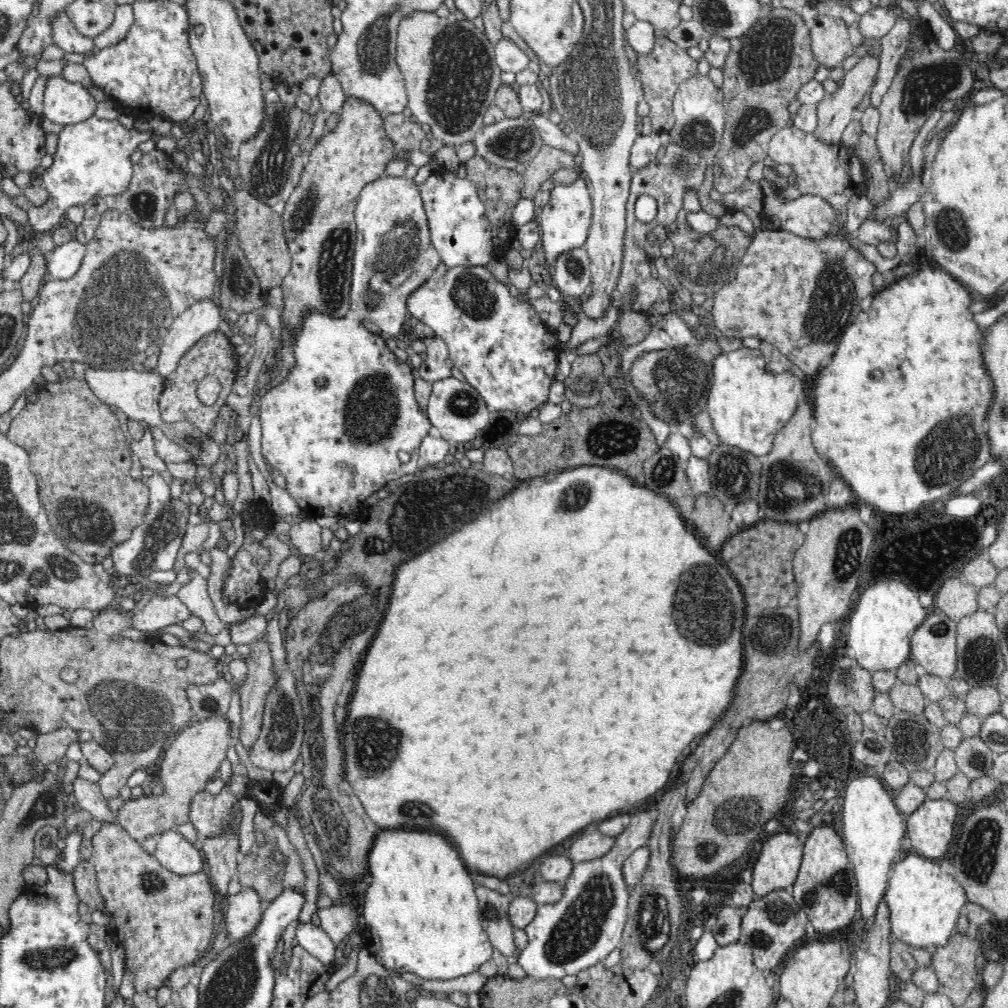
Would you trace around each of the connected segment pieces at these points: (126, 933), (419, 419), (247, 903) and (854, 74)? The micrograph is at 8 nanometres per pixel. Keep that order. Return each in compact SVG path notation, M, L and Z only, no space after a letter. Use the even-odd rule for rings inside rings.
M119 824L102 826L91 839L94 847L89 862L95 866L96 886L103 902L103 913L108 918L107 930L114 942L122 942L126 957L124 972L134 973L136 992L158 989L172 971L194 962L204 954L214 930L214 894L209 875L200 870L179 875L164 868L154 855L150 856L141 843L133 840Z
M306 310L304 314L302 314L302 318L300 318L300 328L298 328L298 331L300 331L300 336L296 337L296 335L286 335L286 332L284 330L284 336L286 338L289 338L289 342L294 342L296 340L296 344L294 344L294 356L296 356L296 368L292 368L290 370L290 374L288 374L288 378L286 380L282 380L276 388L272 388L270 390L264 391L264 396L261 396L261 393L258 395L260 398L258 398L258 412L260 416L260 423L261 423L261 431L262 431L262 438L261 438L261 452L264 454L264 458L266 458L266 462L270 464L269 468L276 468L276 470L280 470L282 472L282 476L286 479L286 485L288 493L294 500L297 502L299 508L303 510L309 518L318 518L319 516L343 516L346 517L348 513L352 510L352 508L358 507L361 503L364 503L364 501L367 498L370 498L371 494L374 494L375 492L378 492L381 490L388 482L392 480L400 480L402 476L406 476L406 474L412 474L412 472L416 472L418 470L418 466L422 466L422 462L419 456L419 448L420 444L422 444L422 439L425 436L428 436L429 434L433 433L433 429L430 423L430 420L427 418L427 414L422 412L422 408L418 406L418 402L416 402L416 398L414 397L414 385L415 385L415 371L410 366L409 362L400 362L398 358L396 357L396 354L388 348L386 344L386 337L382 335L381 333L372 333L368 331L362 321L354 318L353 316L344 316L344 318L337 318L337 315L330 315L325 314L325 311L320 310ZM319 378L325 378L326 384L322 386L322 388L319 388L317 386L316 380Z
M242 887L235 896L230 894L226 902L225 932L227 932L228 944L232 944L234 941L246 938L256 930L265 906L258 897L258 893L250 887Z
M866 56L866 58L857 61L855 66L847 73L843 73L842 86L839 86L833 93L826 94L817 104L817 127L815 134L818 139L825 140L826 143L834 144L841 142L844 128L848 126L855 109L858 108L858 103L866 94L870 92L875 80L876 66L879 63L879 56Z

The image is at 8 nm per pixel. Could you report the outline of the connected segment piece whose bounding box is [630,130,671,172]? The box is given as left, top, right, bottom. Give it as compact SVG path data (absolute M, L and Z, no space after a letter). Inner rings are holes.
M654 130L649 135L636 136L633 148L630 152L630 169L636 172L638 169L643 169L655 160L656 154L660 147L671 142L671 138L666 131Z

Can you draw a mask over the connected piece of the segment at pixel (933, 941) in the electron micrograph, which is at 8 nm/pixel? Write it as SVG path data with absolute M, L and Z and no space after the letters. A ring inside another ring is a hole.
M908 854L894 866L889 877L884 902L890 909L890 930L893 938L911 948L934 948L946 946L955 932L960 910L965 904L963 887L950 874L946 874L936 861Z

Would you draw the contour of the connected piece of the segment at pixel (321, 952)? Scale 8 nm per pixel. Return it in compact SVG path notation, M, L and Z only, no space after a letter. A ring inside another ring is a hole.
M299 921L299 923L296 928L296 940L310 955L330 969L333 966L332 962L335 960L336 952L332 939L321 926L314 926L311 922L301 923Z

